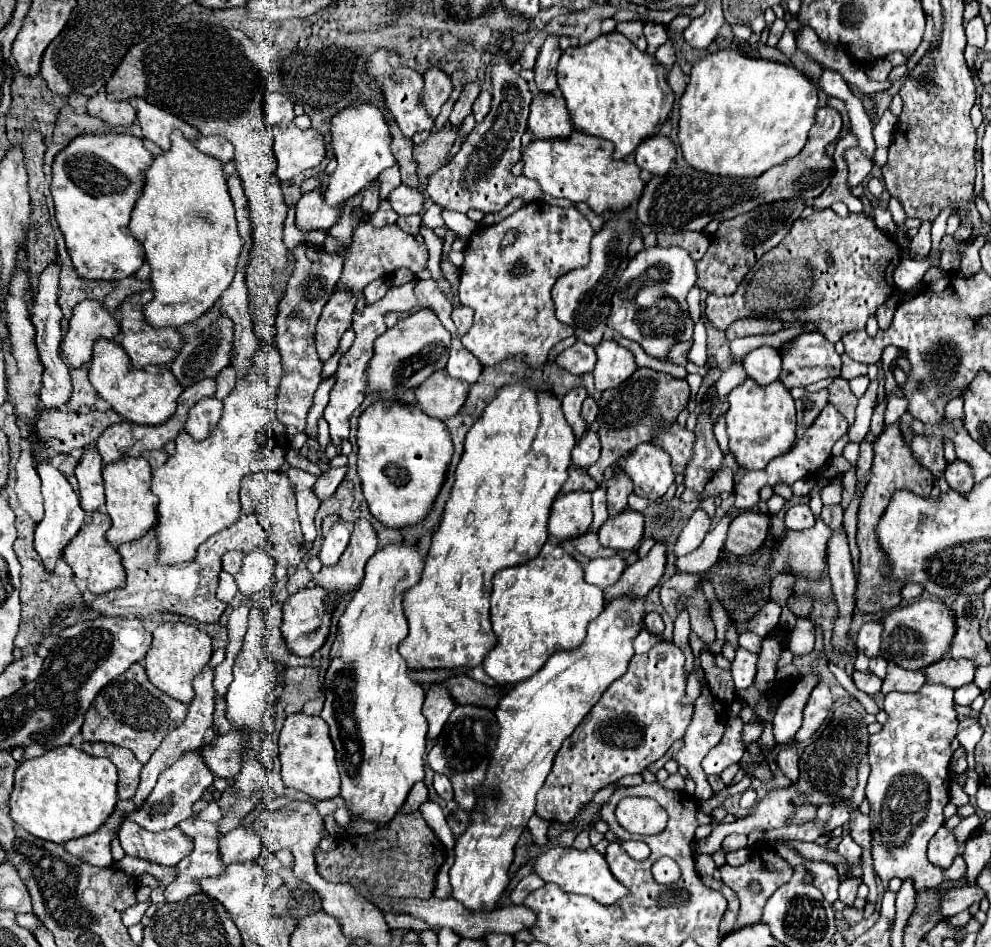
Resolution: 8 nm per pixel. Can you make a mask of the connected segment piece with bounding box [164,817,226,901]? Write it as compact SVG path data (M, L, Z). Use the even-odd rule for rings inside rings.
M190 817L180 821L178 825L184 835L188 835L194 843L194 849L184 861L176 865L178 877L174 883L170 883L164 891L166 901L184 901L192 893L198 893L200 887L196 885L196 879L200 877L214 877L216 873L222 873L226 865L220 865L218 855L218 823L208 823L198 817Z

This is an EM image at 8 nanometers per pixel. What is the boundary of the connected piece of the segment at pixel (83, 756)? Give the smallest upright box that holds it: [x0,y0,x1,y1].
[10,747,118,843]

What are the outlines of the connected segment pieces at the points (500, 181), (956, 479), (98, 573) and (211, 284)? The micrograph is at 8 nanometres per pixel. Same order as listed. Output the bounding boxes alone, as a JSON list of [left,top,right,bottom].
[[428,51,542,213],[944,461,974,495],[64,511,124,595],[130,133,242,327]]

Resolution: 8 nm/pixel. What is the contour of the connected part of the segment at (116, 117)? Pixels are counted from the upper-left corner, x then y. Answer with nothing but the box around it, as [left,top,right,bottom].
[88,91,136,127]

